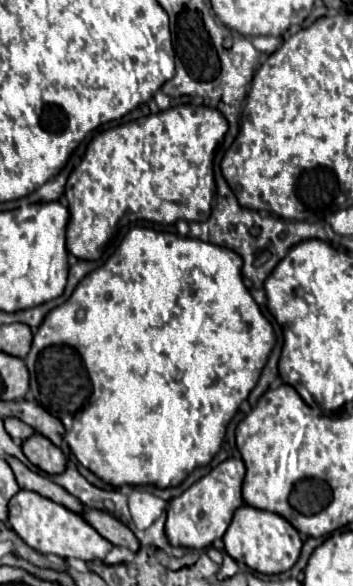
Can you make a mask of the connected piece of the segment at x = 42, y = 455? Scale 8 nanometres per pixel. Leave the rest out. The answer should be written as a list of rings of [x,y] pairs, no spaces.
[[[33,434],[23,442],[23,452],[29,458],[31,464],[35,464],[39,470],[47,474],[61,474],[65,472],[67,458],[51,440],[47,440],[41,434]]]

